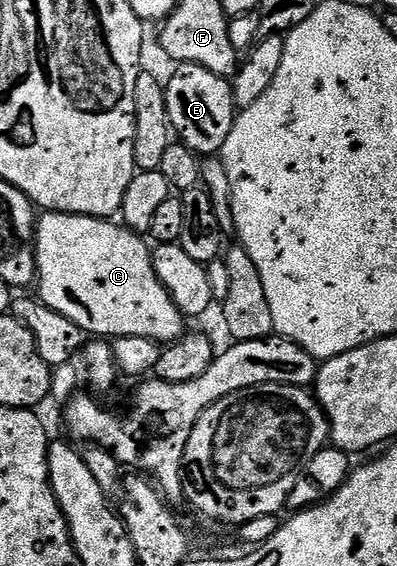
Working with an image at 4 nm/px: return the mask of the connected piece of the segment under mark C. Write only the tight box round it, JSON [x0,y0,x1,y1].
[36,211,186,345]

